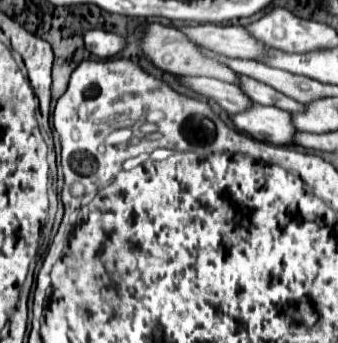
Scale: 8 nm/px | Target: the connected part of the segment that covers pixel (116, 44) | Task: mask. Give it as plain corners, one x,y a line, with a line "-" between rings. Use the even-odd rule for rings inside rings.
93,29
93,31
85,33
85,47
87,47
87,51
91,51
93,55
97,55
101,59
109,59
125,47
125,41
123,41
123,37
119,37
115,33

